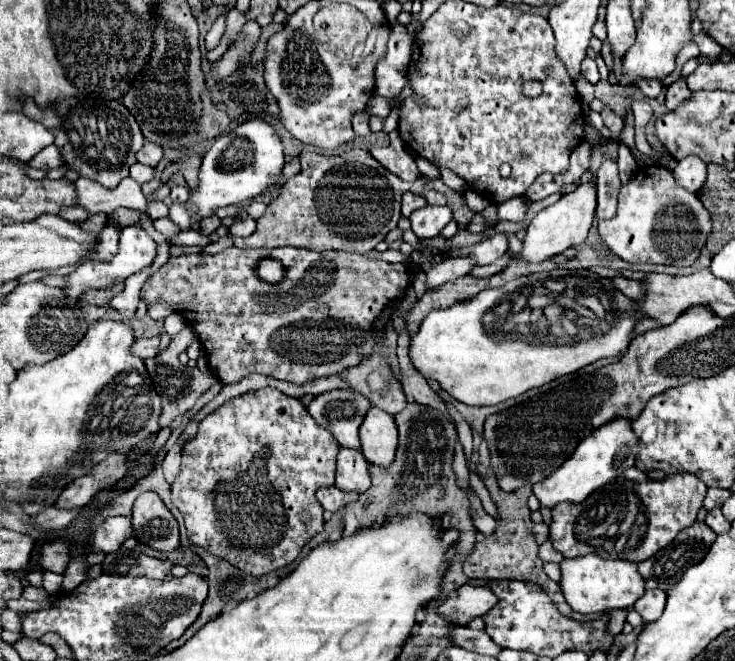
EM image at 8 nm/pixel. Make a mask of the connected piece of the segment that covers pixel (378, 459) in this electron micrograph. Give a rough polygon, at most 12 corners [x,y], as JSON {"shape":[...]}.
{"shape":[[372,407],[360,427],[368,463],[392,465],[398,447],[394,417]]}

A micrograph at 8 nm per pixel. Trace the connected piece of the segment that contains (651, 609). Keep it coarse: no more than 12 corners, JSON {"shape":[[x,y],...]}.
{"shape":[[646,591],[634,605],[646,623],[656,621],[666,605],[666,591]]}

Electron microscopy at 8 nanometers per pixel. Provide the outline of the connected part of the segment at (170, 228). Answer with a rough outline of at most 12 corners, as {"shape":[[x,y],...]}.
{"shape":[[168,217],[154,220],[156,231],[172,237],[178,233]]}

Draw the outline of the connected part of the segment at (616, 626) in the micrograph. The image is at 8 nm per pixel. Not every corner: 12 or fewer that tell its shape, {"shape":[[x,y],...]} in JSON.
{"shape":[[626,609],[610,611],[608,633],[622,633]]}

